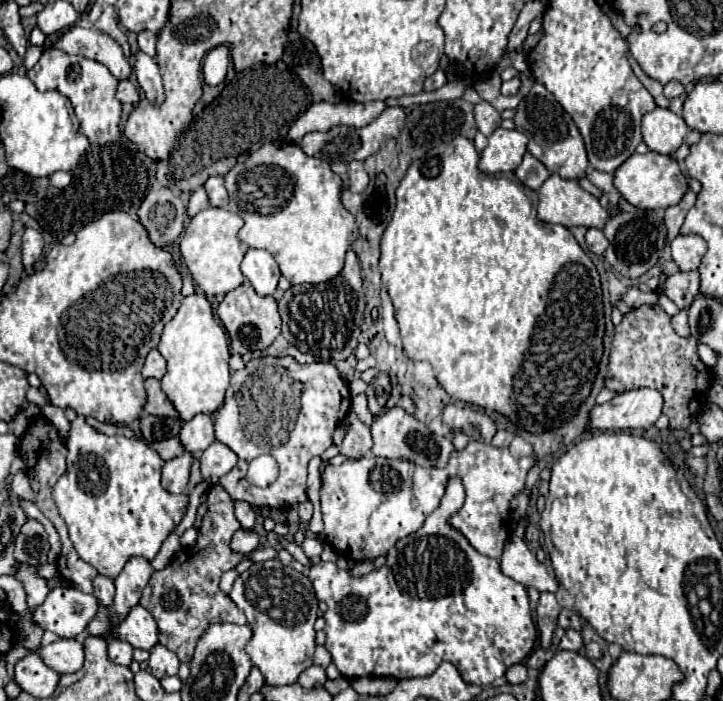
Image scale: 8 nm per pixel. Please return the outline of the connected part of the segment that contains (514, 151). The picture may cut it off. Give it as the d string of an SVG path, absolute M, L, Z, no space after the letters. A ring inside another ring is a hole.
M495 129L489 137L489 145L479 153L479 171L487 173L487 175L495 175L495 173L507 173L507 171L515 171L523 159L527 151L527 137L517 131L517 129Z

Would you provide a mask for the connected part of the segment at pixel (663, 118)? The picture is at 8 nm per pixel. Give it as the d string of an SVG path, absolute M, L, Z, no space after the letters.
M655 107L651 113L643 115L641 133L647 147L655 153L673 155L679 145L683 143L689 127L681 115L673 113L671 109Z

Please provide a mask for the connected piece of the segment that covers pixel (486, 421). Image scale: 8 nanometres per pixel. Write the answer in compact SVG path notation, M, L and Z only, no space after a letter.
M447 405L443 411L443 423L451 431L461 431L469 439L489 443L497 431L495 423L491 417L485 413L477 413L469 407L457 407L457 405Z

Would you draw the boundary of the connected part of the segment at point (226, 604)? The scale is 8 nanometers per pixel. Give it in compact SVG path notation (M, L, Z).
M217 483L217 485L211 485L209 487L209 493L207 493L207 513L201 521L201 527L199 527L199 535L197 539L205 539L205 547L199 547L199 543L195 543L195 547L191 549L183 549L181 553L177 553L177 557L161 571L155 571L147 583L147 587L143 589L143 597L141 597L141 605L145 609L149 609L153 613L153 617L157 619L157 627L159 627L159 643L165 645L167 649L171 649L183 663L189 663L191 657L193 657L193 651L195 651L195 645L199 641L199 637L205 633L207 625L211 623L237 623L237 625L243 625L245 623L245 613L227 597L221 593L219 589L219 577L223 571L227 569L233 569L241 559L243 555L241 553L235 553L231 551L229 547L229 541L233 537L233 533L239 529L239 521L233 513L233 499L229 497L229 493Z

